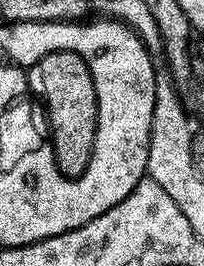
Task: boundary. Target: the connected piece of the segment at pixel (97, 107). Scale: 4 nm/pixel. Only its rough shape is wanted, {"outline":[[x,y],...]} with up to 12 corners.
{"outline":[[45,51],[25,67],[55,173],[81,181],[101,99],[81,59]]}

